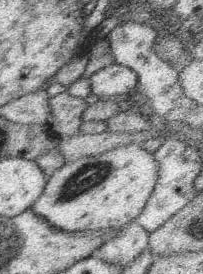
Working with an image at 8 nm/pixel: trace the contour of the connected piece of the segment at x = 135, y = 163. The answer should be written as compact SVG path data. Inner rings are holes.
M125 145L112 149L100 155L82 157L79 160L66 163L57 169L46 183L44 192L40 198L32 204L32 210L36 214L44 216L50 226L64 232L86 233L98 230L122 229L126 224L136 221L142 214L148 198L152 196L152 190L158 180L158 162L154 158L154 152L148 152L139 145Z

